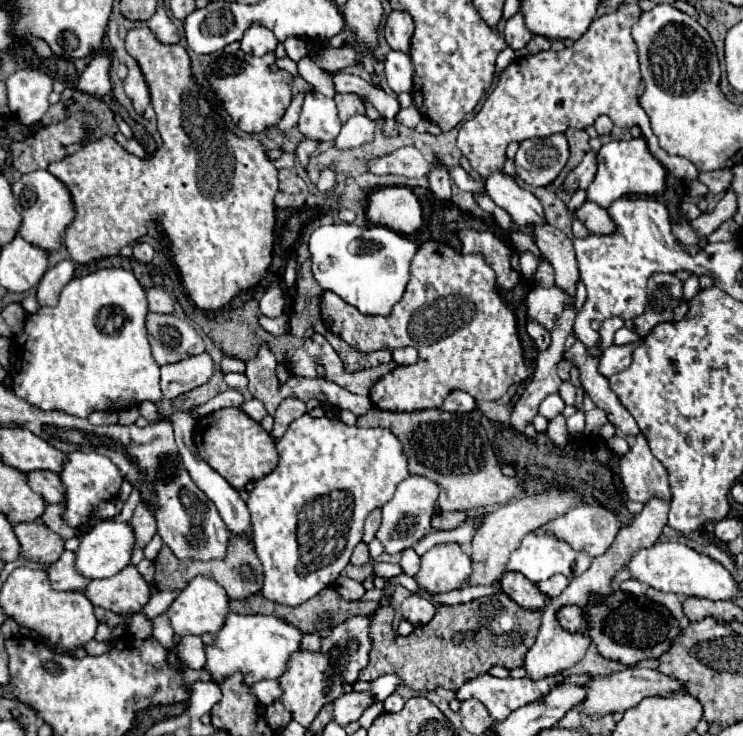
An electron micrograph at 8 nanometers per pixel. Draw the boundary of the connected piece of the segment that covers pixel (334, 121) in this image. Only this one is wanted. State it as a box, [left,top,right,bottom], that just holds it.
[297,90,341,142]

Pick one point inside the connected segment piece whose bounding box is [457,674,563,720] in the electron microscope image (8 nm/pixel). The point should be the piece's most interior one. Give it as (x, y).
(501, 696)

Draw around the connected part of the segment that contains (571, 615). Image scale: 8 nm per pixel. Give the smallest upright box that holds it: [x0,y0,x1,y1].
[557,590,681,664]

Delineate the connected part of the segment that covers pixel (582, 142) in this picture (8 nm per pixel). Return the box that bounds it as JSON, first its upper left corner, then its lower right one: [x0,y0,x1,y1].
[553,128,591,188]

